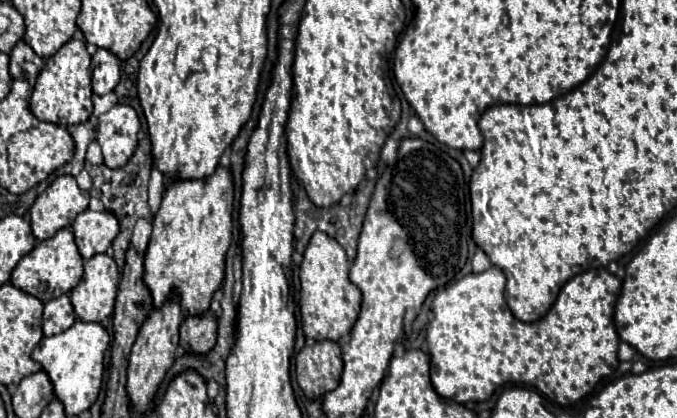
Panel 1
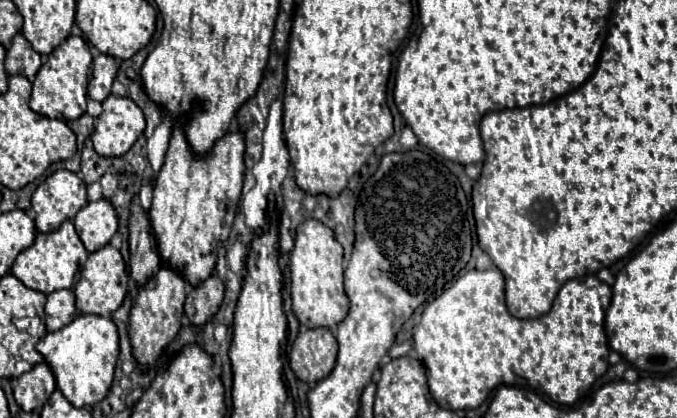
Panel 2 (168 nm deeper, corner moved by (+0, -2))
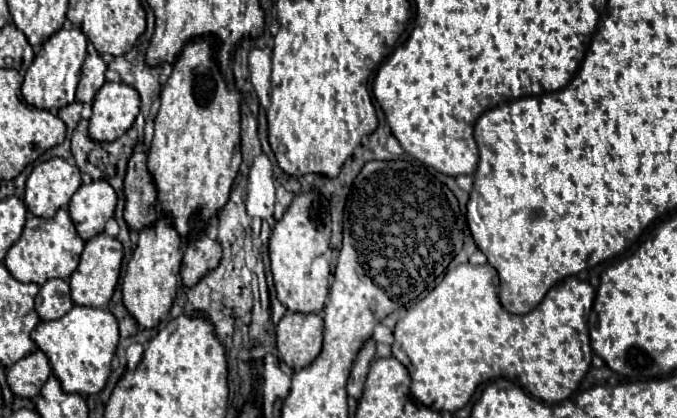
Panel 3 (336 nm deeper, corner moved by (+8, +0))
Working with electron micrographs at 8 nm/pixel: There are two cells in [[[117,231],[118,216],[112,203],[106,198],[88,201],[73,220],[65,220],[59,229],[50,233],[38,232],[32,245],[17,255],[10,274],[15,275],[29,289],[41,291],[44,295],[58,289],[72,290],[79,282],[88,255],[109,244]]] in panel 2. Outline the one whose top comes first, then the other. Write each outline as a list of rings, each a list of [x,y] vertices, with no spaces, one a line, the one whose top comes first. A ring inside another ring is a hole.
[[[106,198],[88,201],[72,221],[89,253],[109,244],[118,231],[118,216],[112,203]]]
[[[65,220],[59,229],[50,233],[38,232],[32,245],[23,249],[17,255],[11,267],[10,274],[21,280],[23,285],[44,295],[53,293],[58,289],[73,289],[79,282],[81,270],[87,261],[89,252],[85,244],[76,233],[72,220]]]

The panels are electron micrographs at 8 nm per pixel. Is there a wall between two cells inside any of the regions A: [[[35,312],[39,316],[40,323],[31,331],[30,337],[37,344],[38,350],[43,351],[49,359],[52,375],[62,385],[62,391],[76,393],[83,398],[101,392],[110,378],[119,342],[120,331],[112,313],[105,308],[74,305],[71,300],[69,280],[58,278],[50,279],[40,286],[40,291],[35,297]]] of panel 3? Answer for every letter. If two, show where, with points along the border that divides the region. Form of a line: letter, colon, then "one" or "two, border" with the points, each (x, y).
A: two, border (74, 306), (63, 316), (53, 320), (40, 321)

